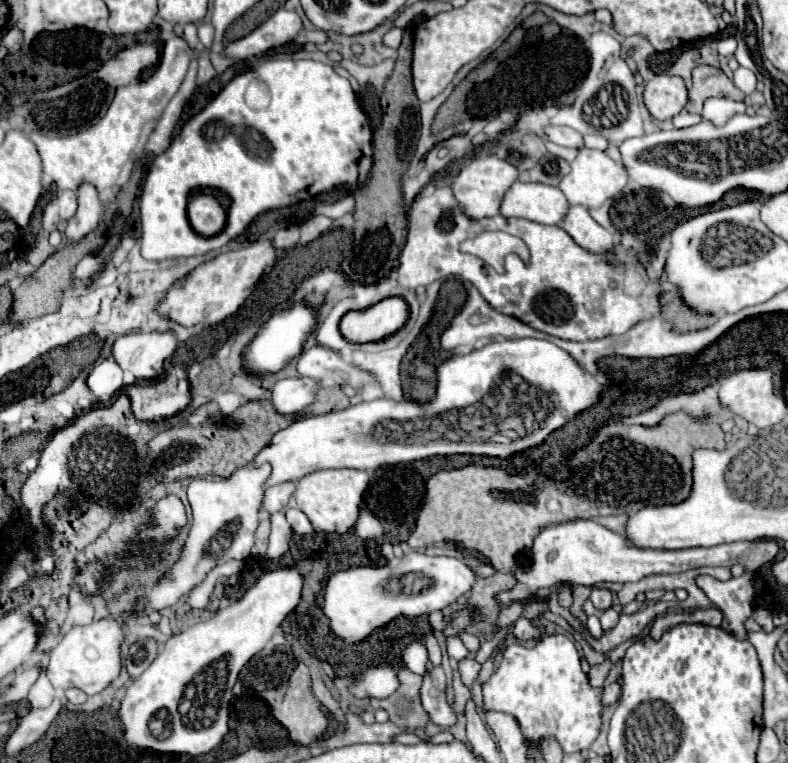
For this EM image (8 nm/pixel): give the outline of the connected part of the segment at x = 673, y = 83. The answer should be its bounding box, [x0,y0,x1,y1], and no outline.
[644,73,688,121]

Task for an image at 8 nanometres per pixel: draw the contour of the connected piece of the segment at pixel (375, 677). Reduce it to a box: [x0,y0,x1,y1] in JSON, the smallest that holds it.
[350,661,398,697]

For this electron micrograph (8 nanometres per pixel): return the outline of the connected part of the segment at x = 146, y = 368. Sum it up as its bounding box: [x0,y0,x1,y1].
[105,329,178,386]

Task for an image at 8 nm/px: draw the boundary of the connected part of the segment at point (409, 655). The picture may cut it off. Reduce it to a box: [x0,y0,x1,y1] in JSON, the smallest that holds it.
[402,641,428,675]

